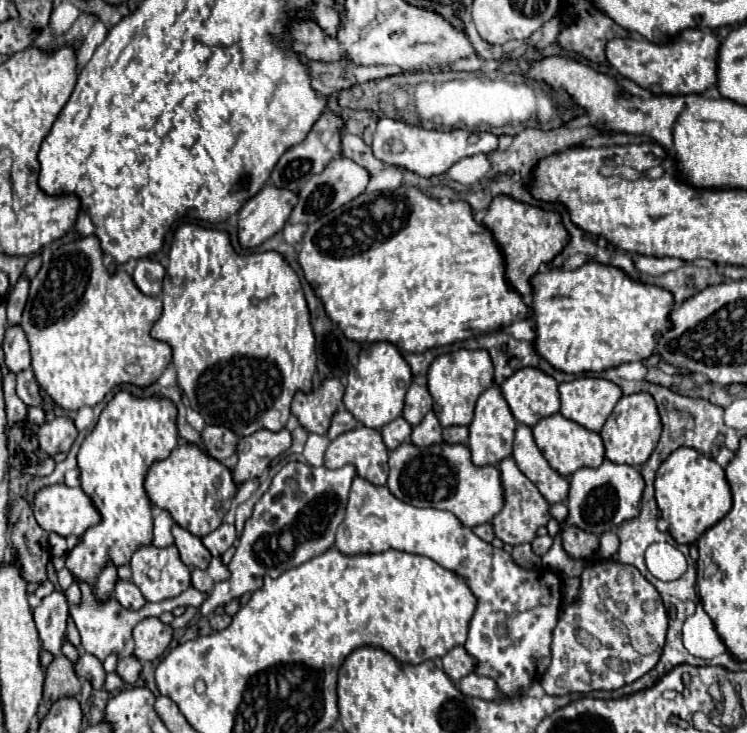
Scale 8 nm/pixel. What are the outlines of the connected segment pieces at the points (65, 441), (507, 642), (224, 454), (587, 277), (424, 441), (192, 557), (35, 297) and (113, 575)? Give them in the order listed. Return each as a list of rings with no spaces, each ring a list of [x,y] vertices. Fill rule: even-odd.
[[[55,417],[51,423],[45,423],[37,431],[39,447],[49,455],[57,455],[61,451],[71,449],[73,441],[77,439],[77,429],[71,419],[67,417]]]
[[[355,477],[351,483],[347,515],[337,529],[335,547],[343,555],[385,553],[389,549],[425,555],[441,567],[461,575],[477,597],[477,609],[469,623],[465,651],[477,661],[477,675],[493,677],[507,697],[525,695],[541,679],[551,661],[551,631],[561,607],[559,577],[549,571],[521,569],[509,553],[481,541],[449,511],[419,509],[393,497],[387,487],[371,485]]]
[[[207,425],[201,431],[201,439],[203,439],[203,451],[217,461],[225,461],[227,457],[231,457],[235,453],[235,439],[237,437],[225,427]]]
[[[585,263],[573,271],[553,267],[545,273],[531,277],[533,287],[533,331],[535,331],[535,351],[543,357],[553,369],[563,373],[587,373],[587,371],[605,371],[629,361],[641,361],[649,357],[655,349],[657,337],[669,325],[669,311],[673,307],[673,295],[665,289],[643,285],[627,277],[621,269],[601,263]]]
[[[427,413],[425,419],[413,427],[413,433],[411,433],[411,443],[417,445],[417,447],[429,447],[429,445],[437,445],[441,443],[441,425],[435,417],[435,413]]]
[[[173,525],[173,537],[175,537],[175,545],[179,549],[181,561],[187,567],[197,567],[197,569],[205,569],[211,561],[211,553],[205,549],[205,545],[201,543],[199,537],[191,535],[189,531],[185,531],[179,525]]]
[[[79,237],[59,247],[43,249],[43,265],[31,281],[27,307],[23,311],[21,329],[31,347],[31,369],[39,387],[65,411],[79,411],[81,407],[95,407],[103,397],[121,383],[135,387],[149,387],[155,383],[165,367],[171,363],[171,347],[155,341],[149,329],[163,313],[159,297],[143,295],[133,283],[131,275],[119,269],[115,275],[103,263],[103,253],[97,237]]]
[[[109,563],[105,569],[103,569],[103,573],[99,575],[99,579],[97,579],[97,583],[95,583],[95,595],[97,595],[97,599],[103,603],[103,601],[107,601],[111,595],[113,595],[113,585],[117,583],[117,569]]]

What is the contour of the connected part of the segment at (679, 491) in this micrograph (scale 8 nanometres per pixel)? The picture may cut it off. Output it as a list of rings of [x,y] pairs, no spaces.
[[[689,447],[673,451],[669,459],[661,463],[655,479],[655,499],[661,517],[669,523],[671,537],[685,545],[695,543],[731,509],[731,489],[725,479],[725,471],[715,463],[715,459],[709,459]]]

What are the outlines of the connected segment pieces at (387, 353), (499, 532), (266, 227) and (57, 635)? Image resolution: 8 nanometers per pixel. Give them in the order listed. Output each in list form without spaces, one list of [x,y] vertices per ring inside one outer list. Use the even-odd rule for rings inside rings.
[[[373,343],[365,345],[357,365],[347,373],[347,387],[343,395],[345,409],[365,427],[381,429],[383,425],[395,421],[403,411],[403,401],[409,385],[413,383],[413,375],[401,353],[391,343]]]
[[[513,457],[503,459],[499,463],[499,471],[501,471],[501,483],[503,483],[503,493],[505,493],[505,505],[503,505],[501,513],[497,513],[497,517],[493,517],[493,521],[491,521],[495,537],[509,545],[531,543],[537,529],[541,525],[547,525],[547,521],[549,521],[549,503],[543,499],[543,495],[537,491],[537,487],[519,471]]]
[[[273,185],[263,187],[251,197],[239,211],[237,237],[243,249],[255,249],[275,233],[279,233],[297,203],[297,193],[277,189]]]
[[[53,591],[43,597],[41,605],[33,609],[35,625],[41,637],[41,647],[51,655],[61,655],[61,645],[65,639],[65,625],[69,617],[69,603],[63,591]]]

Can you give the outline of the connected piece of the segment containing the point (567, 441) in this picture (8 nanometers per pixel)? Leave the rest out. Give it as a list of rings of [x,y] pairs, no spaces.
[[[555,413],[551,417],[541,419],[533,427],[533,437],[535,437],[535,443],[541,449],[543,457],[547,459],[547,463],[563,477],[573,475],[581,467],[597,467],[605,459],[605,449],[603,449],[601,435],[595,433],[595,431],[587,431],[585,427],[577,425],[575,421],[565,419],[561,413]]]

